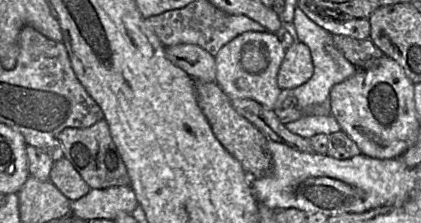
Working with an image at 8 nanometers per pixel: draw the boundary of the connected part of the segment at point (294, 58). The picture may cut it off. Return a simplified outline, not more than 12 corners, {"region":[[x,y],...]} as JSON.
{"region":[[296,41],[277,75],[280,90],[292,90],[313,75],[309,48]]}

